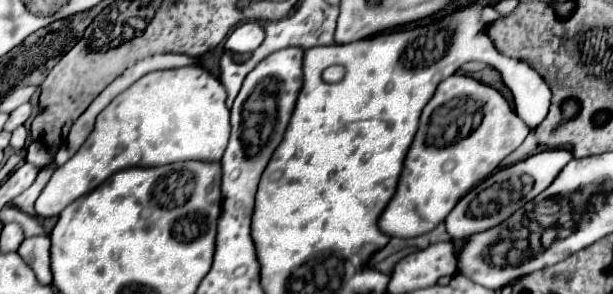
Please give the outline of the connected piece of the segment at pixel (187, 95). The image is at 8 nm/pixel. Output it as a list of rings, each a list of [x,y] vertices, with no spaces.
[[[204,66],[154,70],[142,76],[98,114],[90,138],[64,166],[54,170],[36,202],[38,216],[58,216],[76,198],[124,168],[160,166],[180,160],[220,160],[230,136],[230,110],[226,108],[226,99],[222,82]]]

